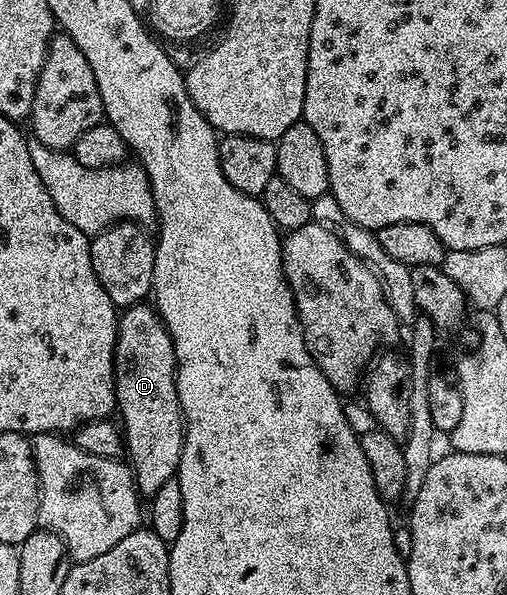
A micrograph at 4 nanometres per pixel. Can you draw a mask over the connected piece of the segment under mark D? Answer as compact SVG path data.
M142 302L120 313L113 351L113 383L117 390L116 411L119 416L121 412L127 464L132 469L137 491L142 497L152 498L159 494L163 482L176 477L185 445L185 416L177 393L175 346L156 307Z

